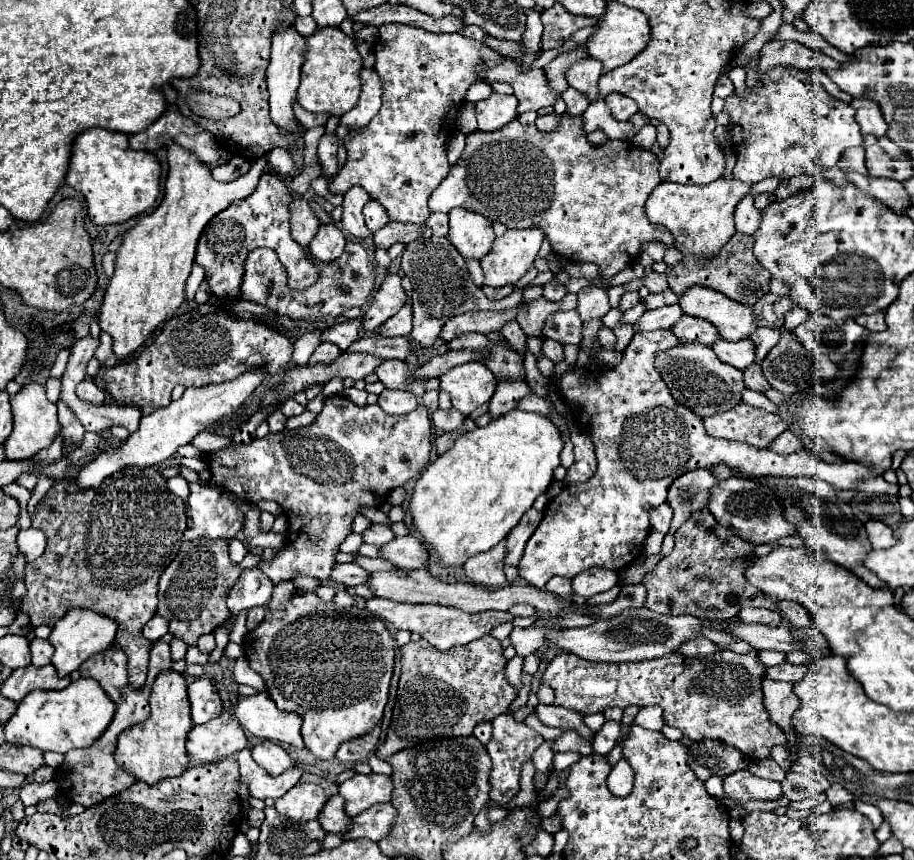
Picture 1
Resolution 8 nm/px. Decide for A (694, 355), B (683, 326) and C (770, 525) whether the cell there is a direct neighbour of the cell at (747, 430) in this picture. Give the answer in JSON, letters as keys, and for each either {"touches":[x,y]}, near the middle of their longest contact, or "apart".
{"A":{"touches":[722,410]},"B":"apart","C":"apart"}

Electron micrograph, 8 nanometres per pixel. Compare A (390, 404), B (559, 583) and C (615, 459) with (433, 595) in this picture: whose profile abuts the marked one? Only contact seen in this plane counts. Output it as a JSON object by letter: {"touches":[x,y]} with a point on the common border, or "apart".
{"A":"apart","B":{"touches":[553,594]},"C":{"touches":[532,585]}}

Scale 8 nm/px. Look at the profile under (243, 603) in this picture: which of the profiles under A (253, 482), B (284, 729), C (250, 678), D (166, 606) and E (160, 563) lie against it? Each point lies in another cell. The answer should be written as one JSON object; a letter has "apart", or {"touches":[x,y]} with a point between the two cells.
{"A":{"touches":[265,576]},"B":"apart","C":"apart","D":{"touches":[241,572]},"E":"apart"}

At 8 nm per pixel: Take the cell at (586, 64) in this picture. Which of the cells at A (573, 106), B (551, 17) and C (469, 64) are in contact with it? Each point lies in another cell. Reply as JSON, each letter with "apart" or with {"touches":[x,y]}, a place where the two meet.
{"A":{"touches":[581,91]},"B":"apart","C":"apart"}

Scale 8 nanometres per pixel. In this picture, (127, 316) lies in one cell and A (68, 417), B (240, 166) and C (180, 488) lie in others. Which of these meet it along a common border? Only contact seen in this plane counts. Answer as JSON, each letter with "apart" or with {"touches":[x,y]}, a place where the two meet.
{"A":"apart","B":{"touches":[231,180]},"C":"apart"}

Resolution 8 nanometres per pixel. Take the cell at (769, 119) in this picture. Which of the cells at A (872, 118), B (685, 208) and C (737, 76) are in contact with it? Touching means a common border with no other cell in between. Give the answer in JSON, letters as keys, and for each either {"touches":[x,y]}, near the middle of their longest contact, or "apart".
{"A":{"touches":[856,119]},"B":{"touches":[742,181]},"C":{"touches":[741,94]}}

